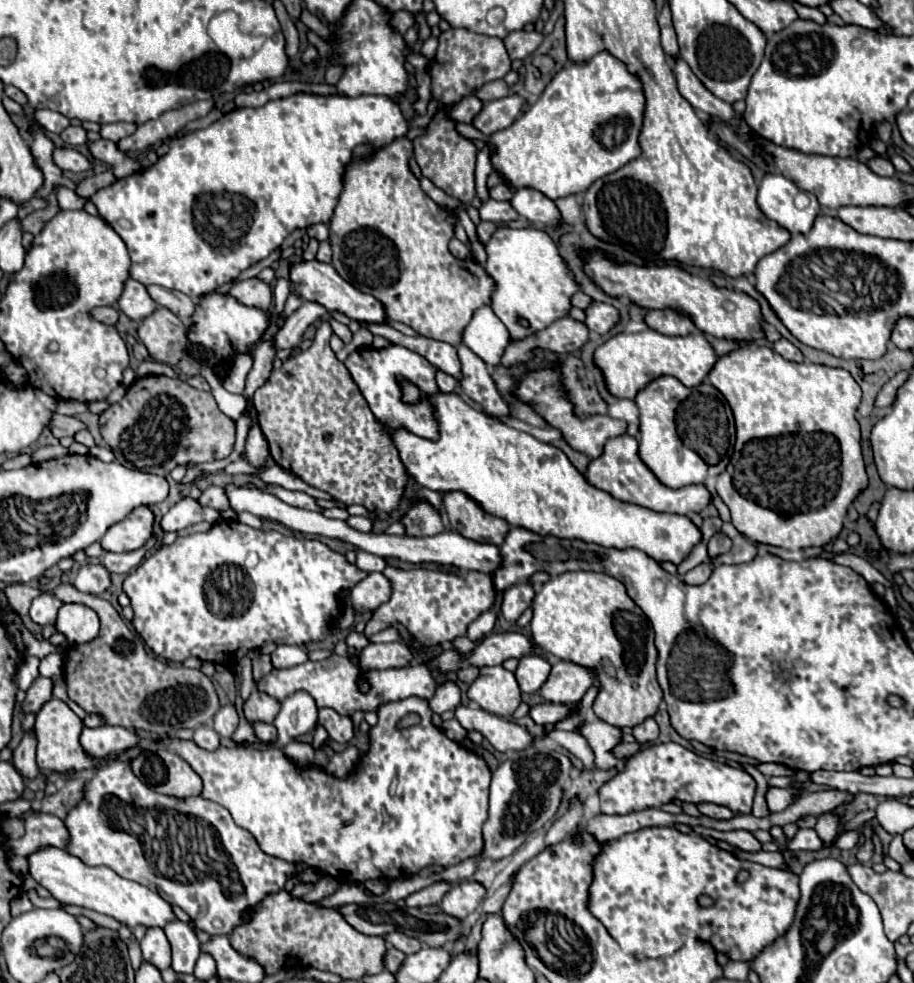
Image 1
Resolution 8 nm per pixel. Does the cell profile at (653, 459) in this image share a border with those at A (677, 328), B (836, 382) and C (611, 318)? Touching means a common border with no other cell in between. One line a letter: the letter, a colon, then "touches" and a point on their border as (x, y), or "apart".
A: apart
B: touches (733, 421)
C: apart

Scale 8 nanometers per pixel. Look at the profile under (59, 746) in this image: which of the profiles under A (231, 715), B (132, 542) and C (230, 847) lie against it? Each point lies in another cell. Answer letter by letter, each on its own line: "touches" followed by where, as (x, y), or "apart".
A: apart
B: apart
C: touches (113, 761)

